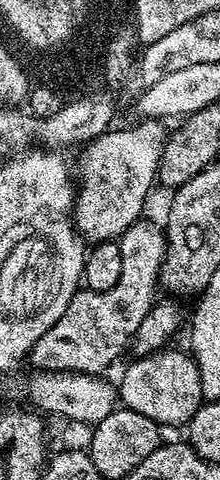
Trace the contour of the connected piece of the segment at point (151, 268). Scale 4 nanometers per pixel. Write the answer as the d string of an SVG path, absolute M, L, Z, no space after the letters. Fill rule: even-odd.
M138 219L119 239L125 255L119 283L115 283L115 287L106 293L78 291L71 299L67 311L63 311L47 335L35 343L31 361L37 364L35 366L38 370L101 375L124 349L126 352L130 348L133 336L158 300L161 264L165 257L162 226L152 225L145 220Z

